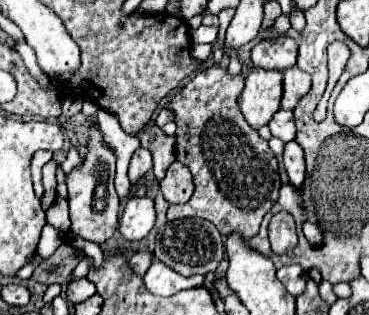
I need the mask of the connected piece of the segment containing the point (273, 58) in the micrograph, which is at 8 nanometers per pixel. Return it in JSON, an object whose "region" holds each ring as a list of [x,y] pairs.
{"region":[[[280,36],[276,40],[262,40],[252,48],[252,62],[258,68],[286,70],[296,66],[298,44],[290,36]]]}

